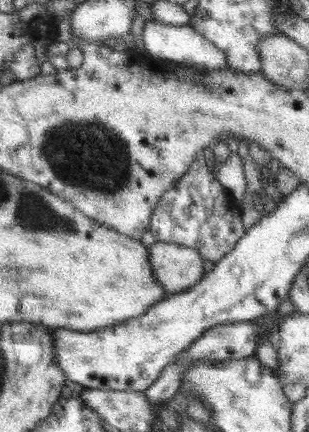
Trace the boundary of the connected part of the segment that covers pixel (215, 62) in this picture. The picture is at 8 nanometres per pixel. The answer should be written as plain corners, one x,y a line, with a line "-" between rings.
155,20
147,21
143,27
143,45
150,57
160,61
183,63
197,69
221,70
228,67
226,55
221,48
215,47
208,39
195,31
188,24
167,25

